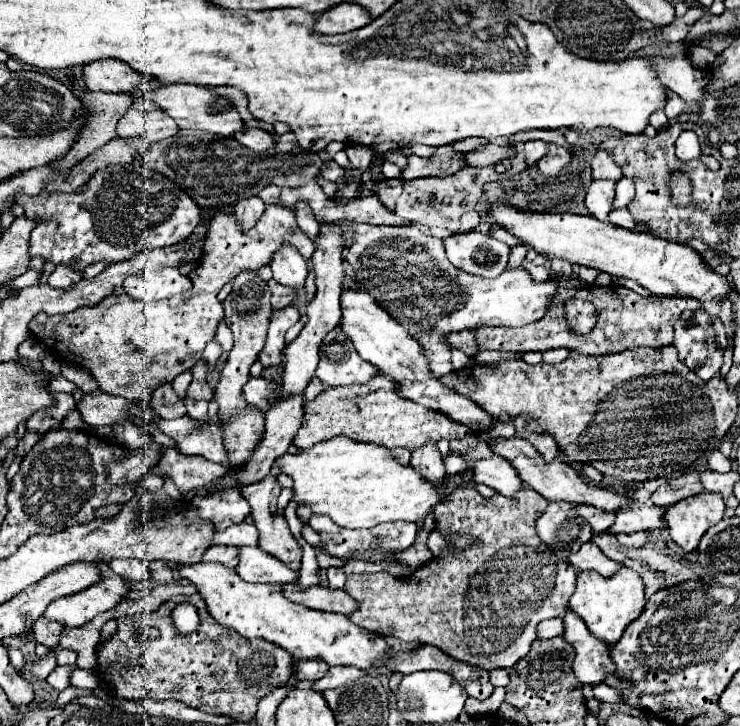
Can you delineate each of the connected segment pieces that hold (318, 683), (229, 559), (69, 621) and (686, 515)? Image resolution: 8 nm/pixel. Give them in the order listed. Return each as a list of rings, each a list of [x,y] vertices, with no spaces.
[[[332,666],[332,668],[326,672],[326,676],[322,676],[320,680],[314,680],[314,682],[312,682],[312,688],[314,688],[314,692],[316,692],[316,690],[318,690],[318,692],[324,692],[324,690],[328,690],[328,688],[338,688],[338,686],[342,686],[342,684],[346,684],[346,682],[352,682],[352,680],[360,678],[362,674],[366,674],[366,672],[362,672],[362,670],[358,670],[358,668]]]
[[[210,546],[204,556],[202,562],[220,562],[228,568],[236,568],[238,564],[238,550],[234,546]]]
[[[102,564],[102,584],[94,584],[78,594],[58,598],[50,602],[44,612],[46,620],[54,620],[68,628],[78,628],[90,622],[94,616],[114,608],[130,590],[130,584]]]
[[[700,492],[698,496],[684,498],[666,510],[666,524],[672,540],[684,550],[692,552],[702,534],[724,518],[724,498],[718,492]]]

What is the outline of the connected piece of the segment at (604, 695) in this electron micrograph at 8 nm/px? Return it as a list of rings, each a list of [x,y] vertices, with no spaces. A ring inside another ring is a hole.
[[[604,682],[592,686],[592,694],[594,694],[594,698],[598,698],[602,702],[612,702],[612,704],[618,704],[622,700],[622,698],[618,698],[618,692],[614,688],[610,688],[608,684],[604,684]]]

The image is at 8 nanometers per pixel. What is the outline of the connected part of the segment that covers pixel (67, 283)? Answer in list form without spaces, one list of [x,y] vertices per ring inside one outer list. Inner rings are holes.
[[[58,264],[54,268],[54,272],[48,276],[48,284],[52,288],[70,288],[80,280],[82,280],[82,272],[74,272],[74,270],[70,270],[68,266],[62,266],[62,264]]]

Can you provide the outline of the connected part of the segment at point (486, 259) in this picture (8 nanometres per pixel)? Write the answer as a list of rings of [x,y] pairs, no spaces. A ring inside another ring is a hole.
[[[478,230],[466,234],[452,234],[444,238],[448,260],[474,276],[496,278],[506,270],[510,248]]]

